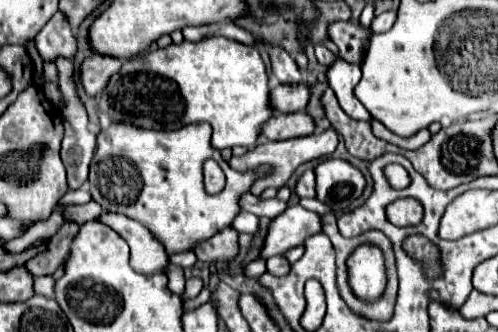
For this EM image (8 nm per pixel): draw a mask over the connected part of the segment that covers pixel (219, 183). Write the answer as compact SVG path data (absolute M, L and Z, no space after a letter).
M209 159L203 166L205 190L209 194L219 193L225 186L225 175L220 166L213 159Z

